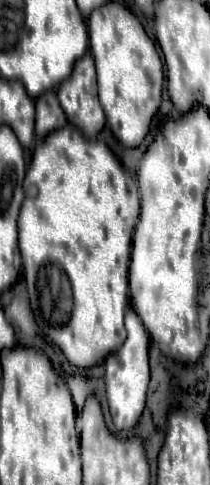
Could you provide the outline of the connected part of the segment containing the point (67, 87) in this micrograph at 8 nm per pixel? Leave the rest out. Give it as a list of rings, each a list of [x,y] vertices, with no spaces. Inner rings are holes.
[[[85,53],[75,63],[71,77],[59,85],[57,97],[67,119],[79,127],[87,139],[95,139],[105,127],[105,113],[95,93],[95,61],[91,61],[91,53]]]

